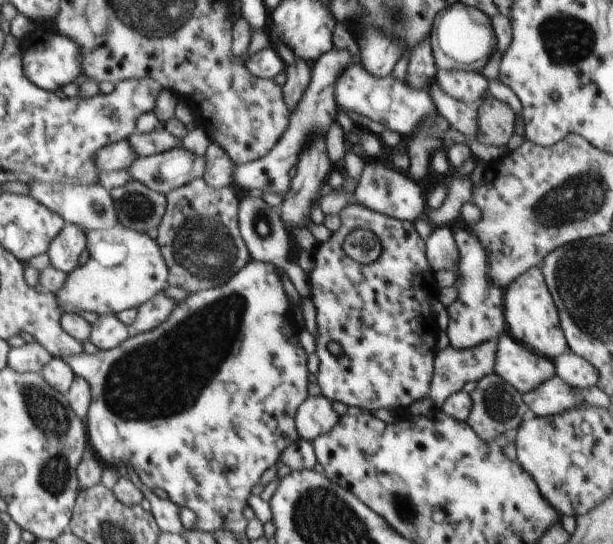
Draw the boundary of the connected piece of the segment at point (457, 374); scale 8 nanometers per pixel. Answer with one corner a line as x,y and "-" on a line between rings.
491,340
481,345
456,350
450,345
437,352
434,356
434,372
428,391
429,399
437,409
442,409
441,405
454,393
460,392
465,383
469,381
479,381
482,377
494,371
497,353
497,340

